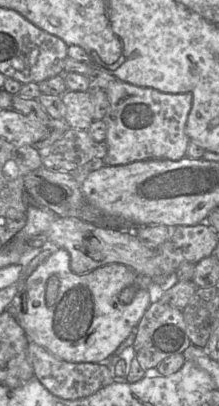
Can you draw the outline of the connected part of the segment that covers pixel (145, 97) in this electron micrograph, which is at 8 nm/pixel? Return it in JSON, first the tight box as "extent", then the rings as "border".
{"extent":[102,79,193,165],"border":[[[112,79],[104,91],[110,101],[108,112],[102,118],[107,126],[105,165],[125,165],[152,159],[176,161],[186,156],[190,138],[185,128],[193,103],[190,94],[165,93],[120,79]]]}

